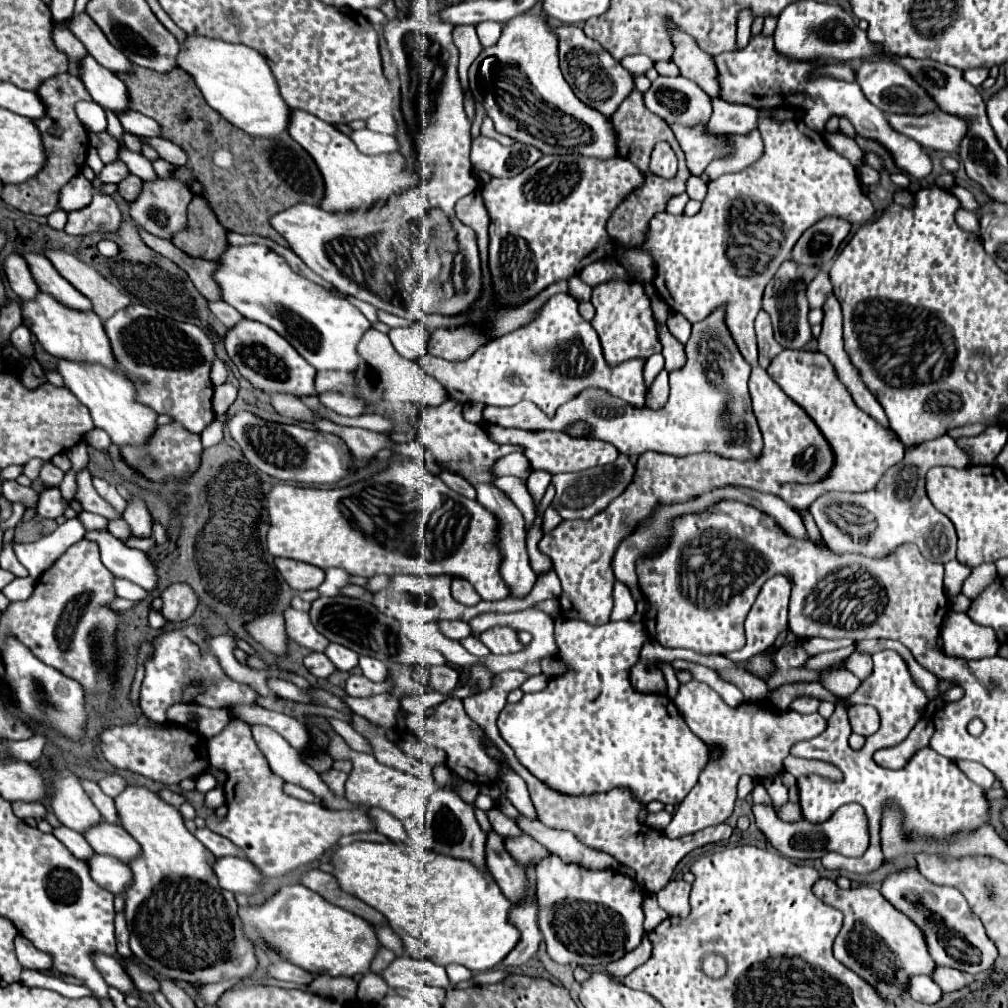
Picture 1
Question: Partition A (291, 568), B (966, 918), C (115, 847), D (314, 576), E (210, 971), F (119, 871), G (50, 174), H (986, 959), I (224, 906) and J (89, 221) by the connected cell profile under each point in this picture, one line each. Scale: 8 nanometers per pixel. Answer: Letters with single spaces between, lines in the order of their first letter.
A D
B H
C
E I
F
G
J

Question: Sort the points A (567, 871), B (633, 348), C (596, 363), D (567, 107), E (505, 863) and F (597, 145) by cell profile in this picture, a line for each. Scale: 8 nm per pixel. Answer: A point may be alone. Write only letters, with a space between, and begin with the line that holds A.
A
B
C
D F
E

